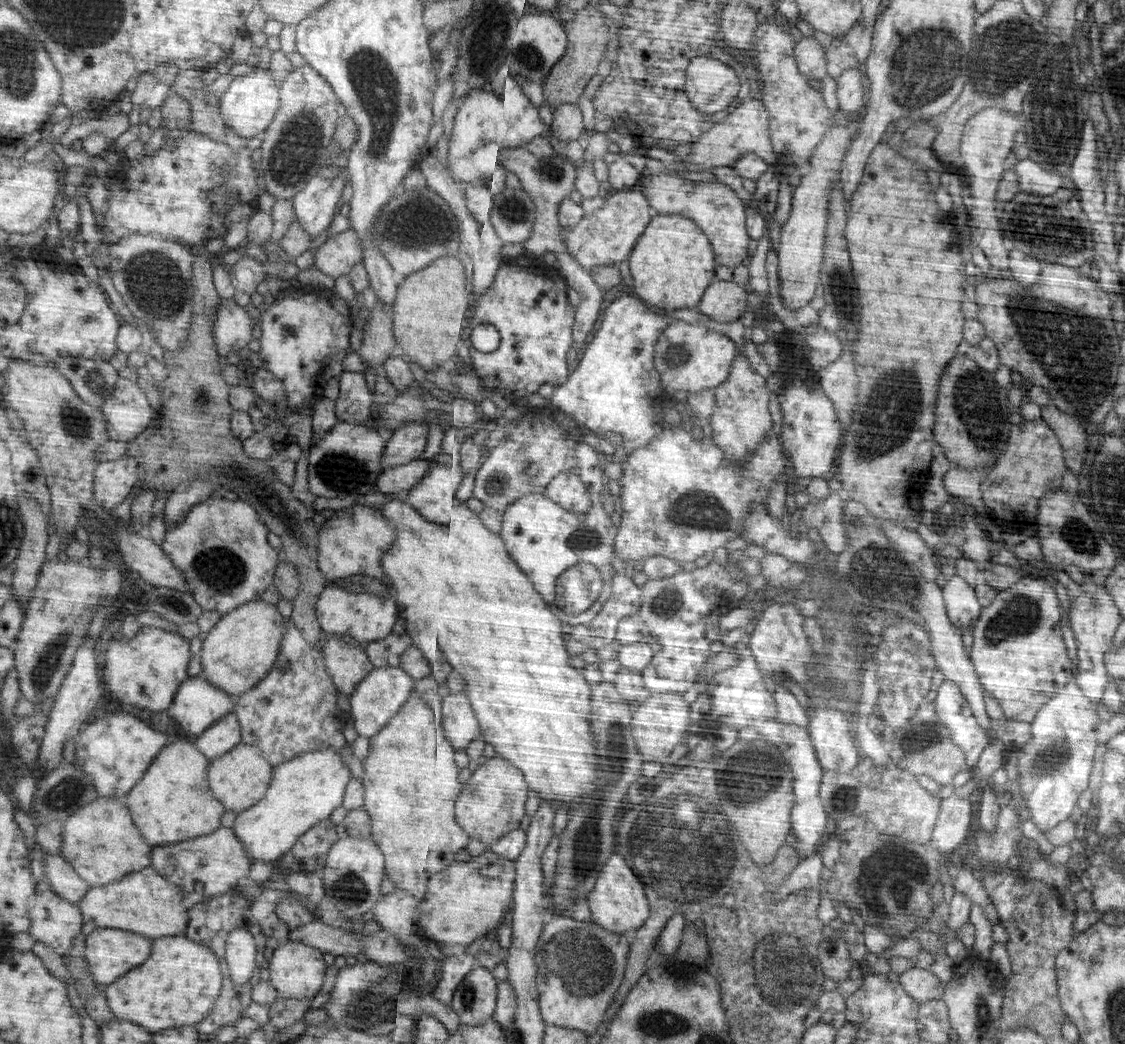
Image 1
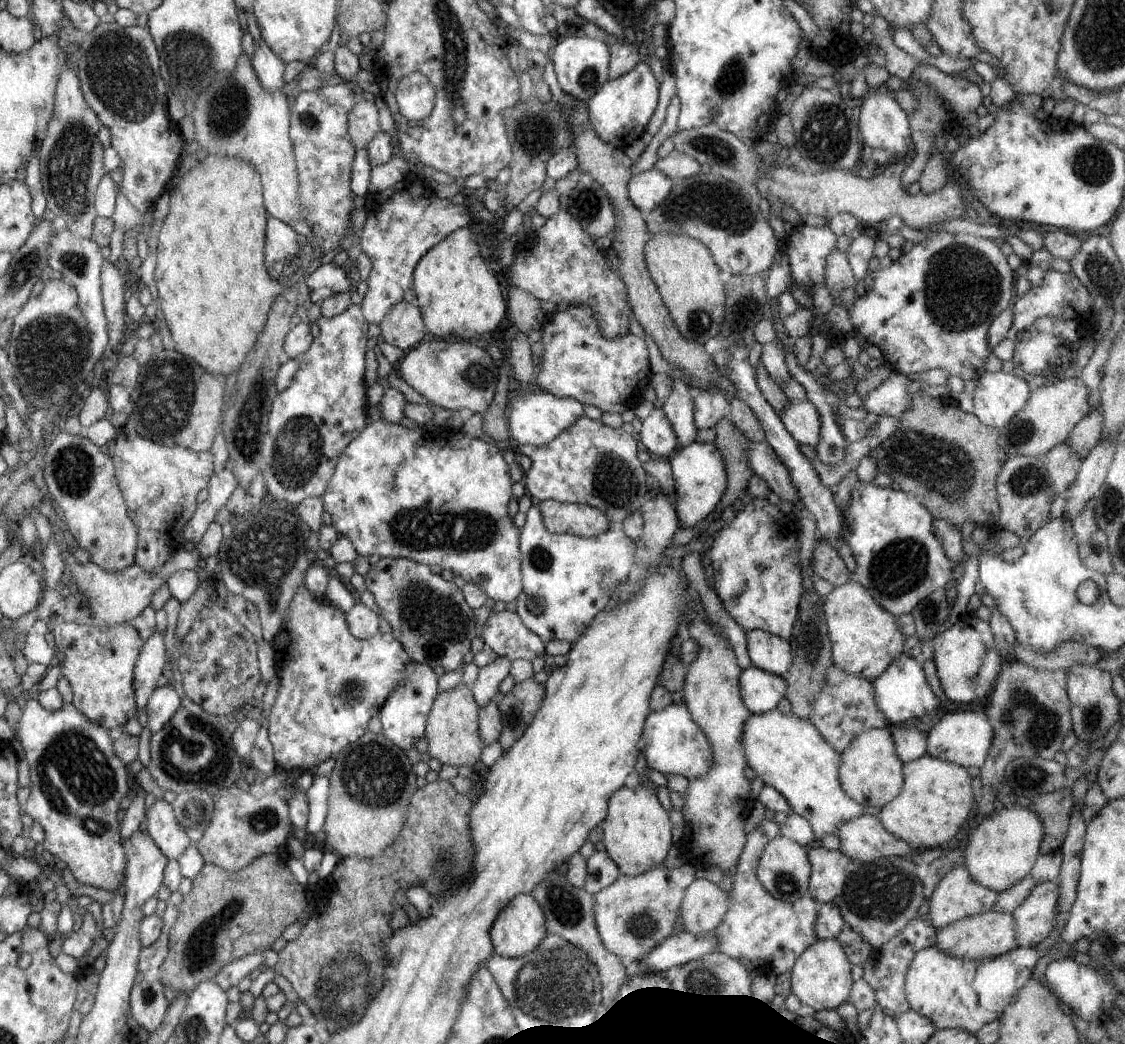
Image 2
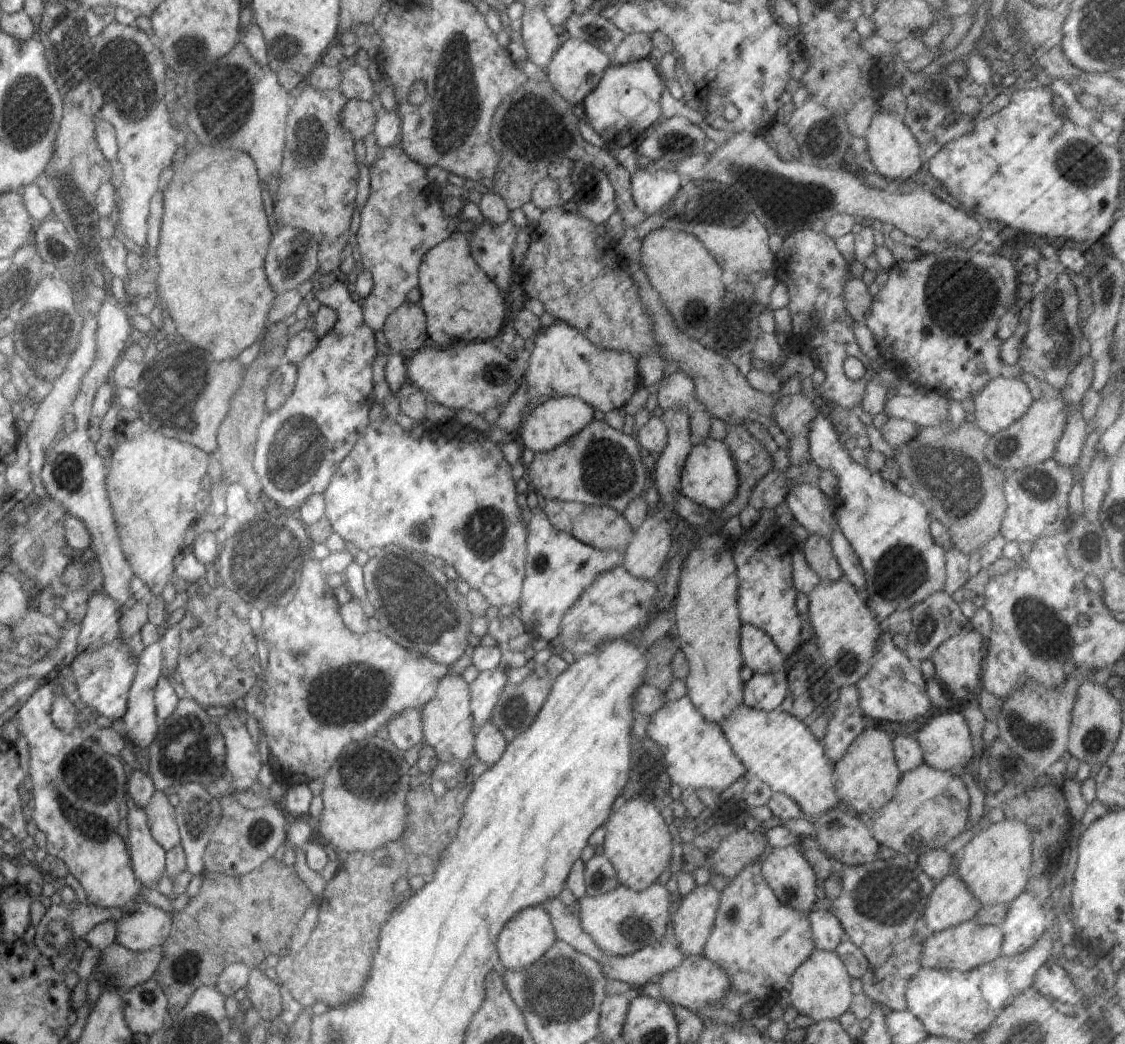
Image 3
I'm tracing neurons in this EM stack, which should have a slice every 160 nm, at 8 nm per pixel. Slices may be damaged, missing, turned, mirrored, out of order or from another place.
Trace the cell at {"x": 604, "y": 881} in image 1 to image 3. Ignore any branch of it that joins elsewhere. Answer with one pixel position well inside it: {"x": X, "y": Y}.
{"x": 526, "y": 935}

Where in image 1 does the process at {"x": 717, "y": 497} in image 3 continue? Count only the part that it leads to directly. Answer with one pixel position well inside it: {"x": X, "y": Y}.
{"x": 435, "y": 496}

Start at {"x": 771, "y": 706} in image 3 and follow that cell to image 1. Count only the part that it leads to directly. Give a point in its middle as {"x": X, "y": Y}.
{"x": 380, "y": 697}

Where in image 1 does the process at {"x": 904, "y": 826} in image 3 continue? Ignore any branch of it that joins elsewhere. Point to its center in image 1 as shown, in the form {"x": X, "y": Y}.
{"x": 174, "y": 802}

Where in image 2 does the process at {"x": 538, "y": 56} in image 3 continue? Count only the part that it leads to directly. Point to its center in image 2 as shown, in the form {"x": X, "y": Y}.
{"x": 528, "y": 10}

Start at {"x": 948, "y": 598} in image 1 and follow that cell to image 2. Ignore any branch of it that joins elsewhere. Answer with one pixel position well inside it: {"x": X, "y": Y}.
{"x": 150, "y": 665}

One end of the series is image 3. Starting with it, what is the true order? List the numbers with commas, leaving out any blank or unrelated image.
3, 2, 1

